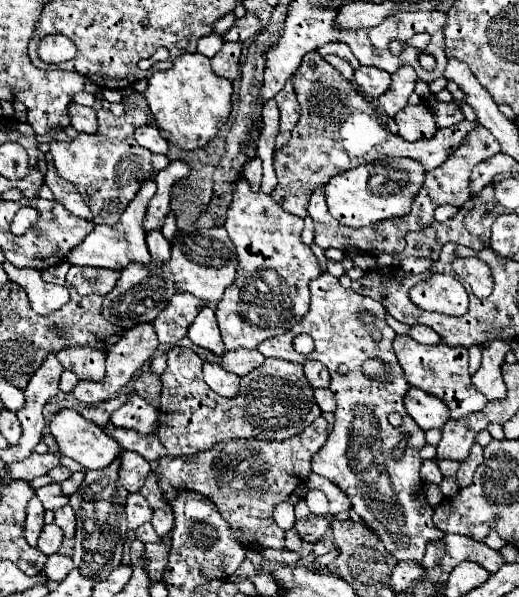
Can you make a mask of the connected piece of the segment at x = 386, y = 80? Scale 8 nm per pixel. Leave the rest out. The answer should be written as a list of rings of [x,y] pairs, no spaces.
[[[358,66],[354,72],[354,80],[370,98],[378,98],[378,94],[384,94],[390,86],[390,74],[374,66]]]

